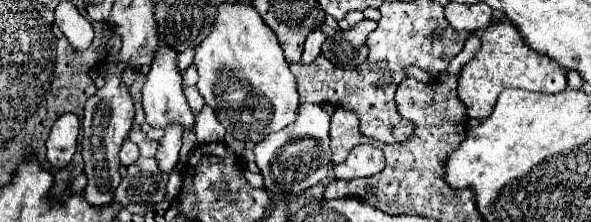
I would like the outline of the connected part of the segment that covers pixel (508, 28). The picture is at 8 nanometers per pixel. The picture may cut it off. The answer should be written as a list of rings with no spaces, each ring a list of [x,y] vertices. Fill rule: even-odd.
[[[492,21],[484,29],[480,41],[478,53],[462,67],[458,77],[458,97],[466,105],[468,119],[486,119],[492,113],[500,91],[508,87],[552,95],[566,89],[566,69],[554,59],[530,49],[514,23]]]

